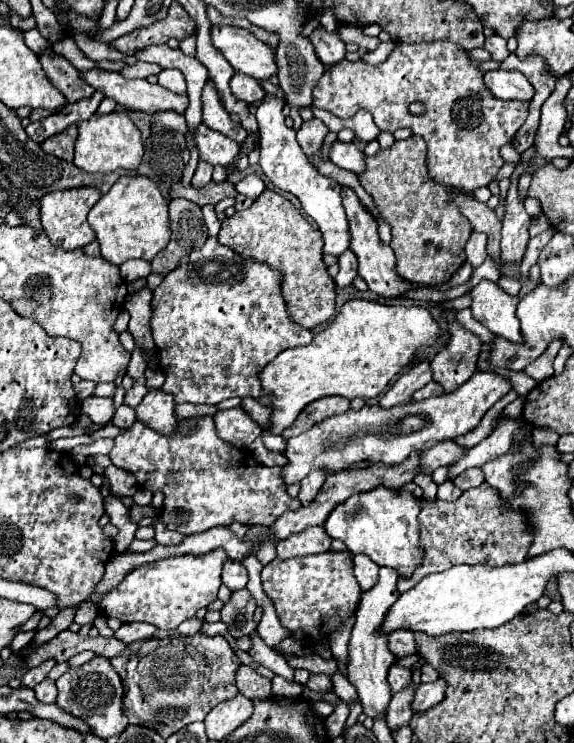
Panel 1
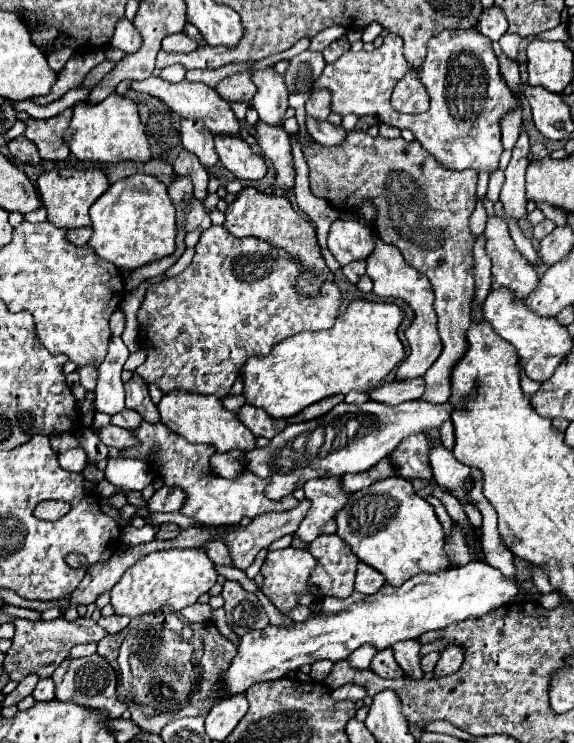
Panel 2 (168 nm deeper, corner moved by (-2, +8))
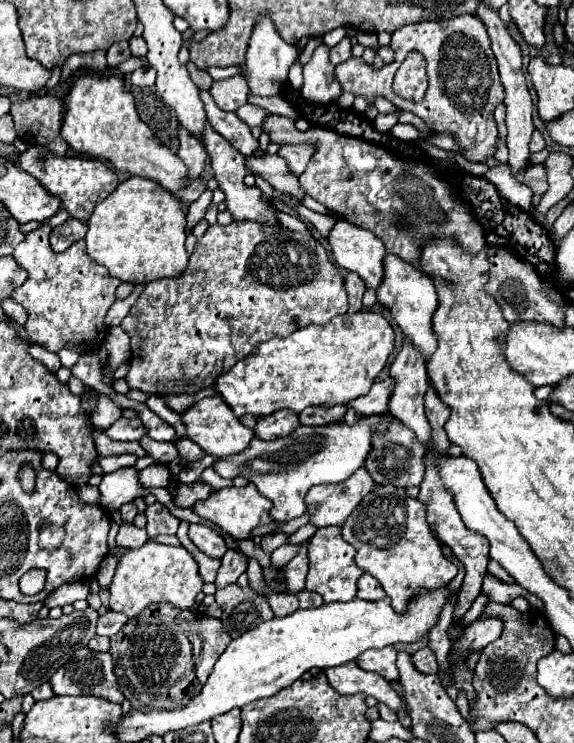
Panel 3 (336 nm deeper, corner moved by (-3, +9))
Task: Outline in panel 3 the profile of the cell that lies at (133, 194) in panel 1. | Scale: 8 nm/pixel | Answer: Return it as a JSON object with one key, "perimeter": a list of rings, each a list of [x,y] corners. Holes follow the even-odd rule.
{"perimeter":[[[130,177],[122,181],[94,207],[86,233],[88,255],[104,265],[112,277],[132,283],[182,275],[188,263],[184,241],[186,215],[182,213],[180,201],[148,177]]]}

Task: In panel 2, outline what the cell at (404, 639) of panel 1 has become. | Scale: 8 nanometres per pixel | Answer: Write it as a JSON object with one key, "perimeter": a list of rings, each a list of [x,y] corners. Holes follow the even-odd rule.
{"perimeter":[[[405,640],[393,646],[395,652],[395,660],[397,664],[403,668],[403,672],[407,676],[411,676],[413,680],[421,680],[425,676],[425,672],[421,670],[421,658],[419,658],[419,642],[417,640]]]}

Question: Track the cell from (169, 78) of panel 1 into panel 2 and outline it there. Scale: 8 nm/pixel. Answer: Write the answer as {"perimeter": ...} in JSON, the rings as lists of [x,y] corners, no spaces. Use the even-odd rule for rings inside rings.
{"perimeter":[[[174,64],[160,70],[159,77],[170,83],[181,82],[185,78],[185,68],[181,64]]]}

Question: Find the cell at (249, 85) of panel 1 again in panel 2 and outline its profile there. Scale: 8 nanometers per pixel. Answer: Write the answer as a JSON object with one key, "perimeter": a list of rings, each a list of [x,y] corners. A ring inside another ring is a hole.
{"perimeter":[[[239,72],[239,74],[233,74],[225,80],[221,80],[215,86],[215,92],[227,102],[251,102],[257,88],[251,82],[249,72]]]}

